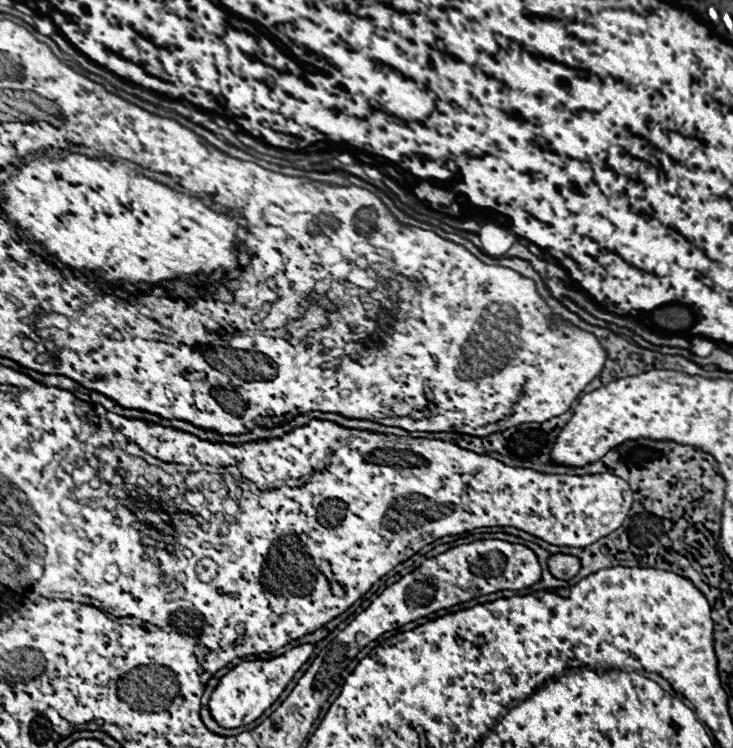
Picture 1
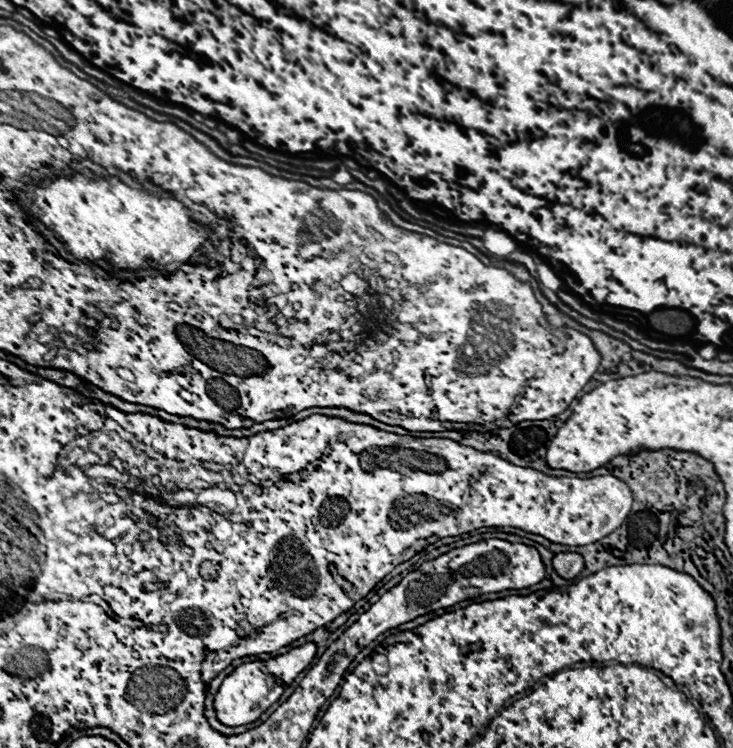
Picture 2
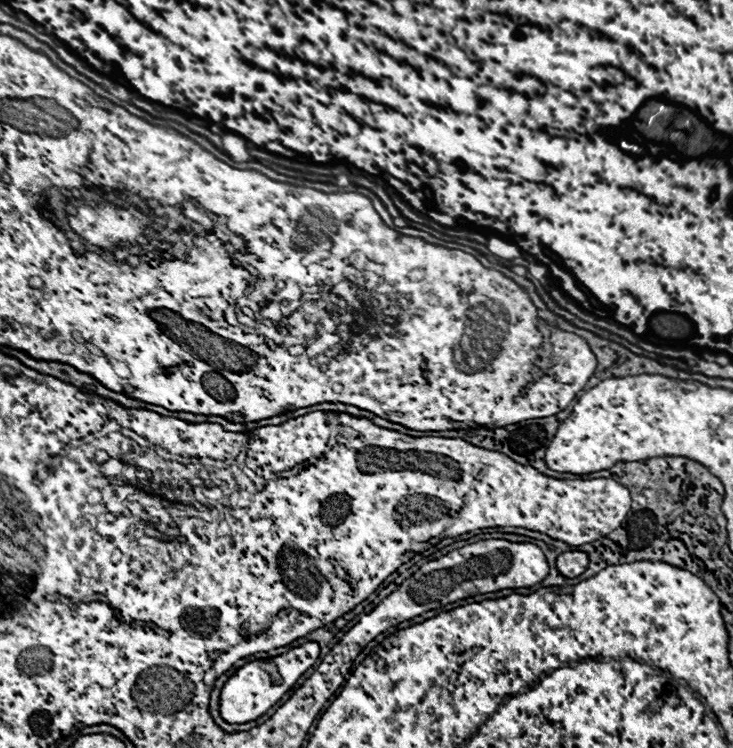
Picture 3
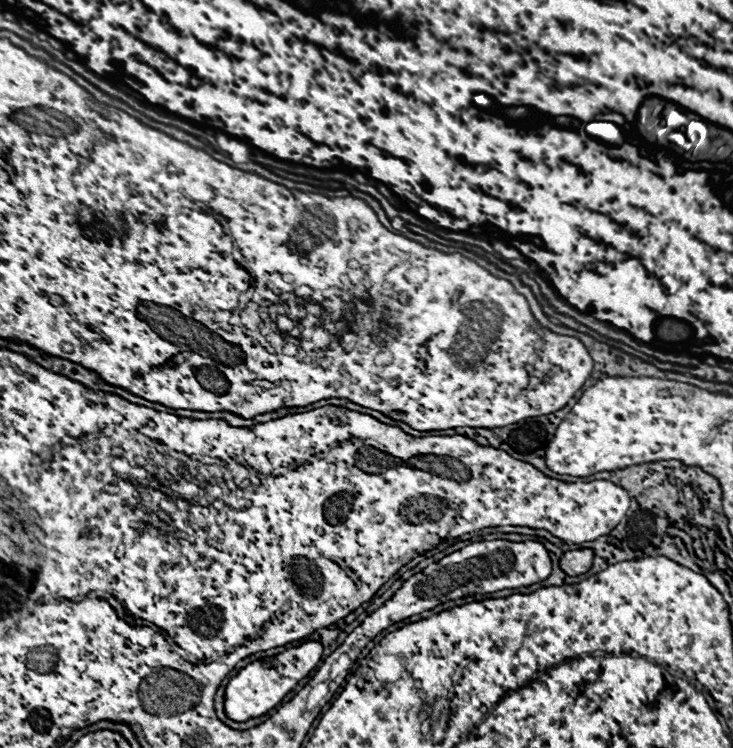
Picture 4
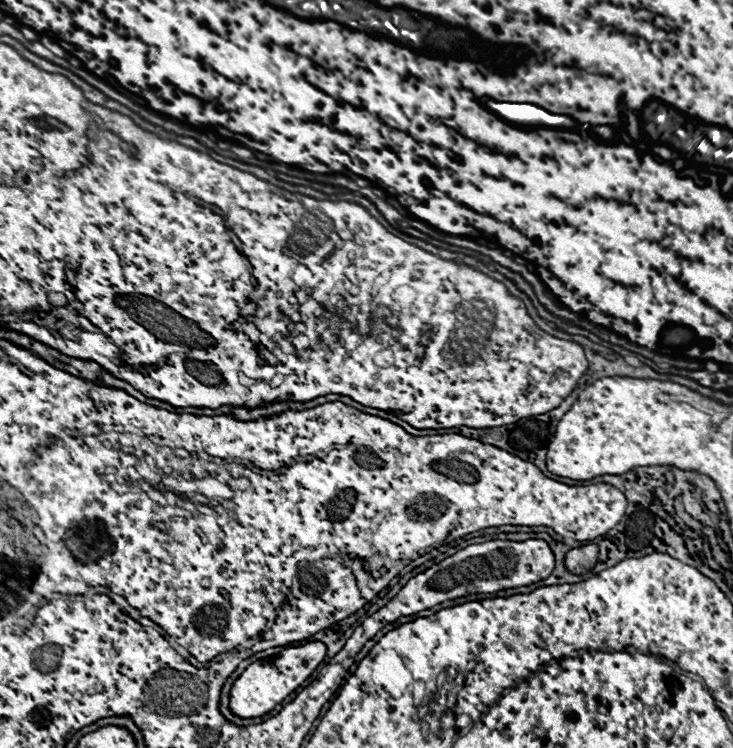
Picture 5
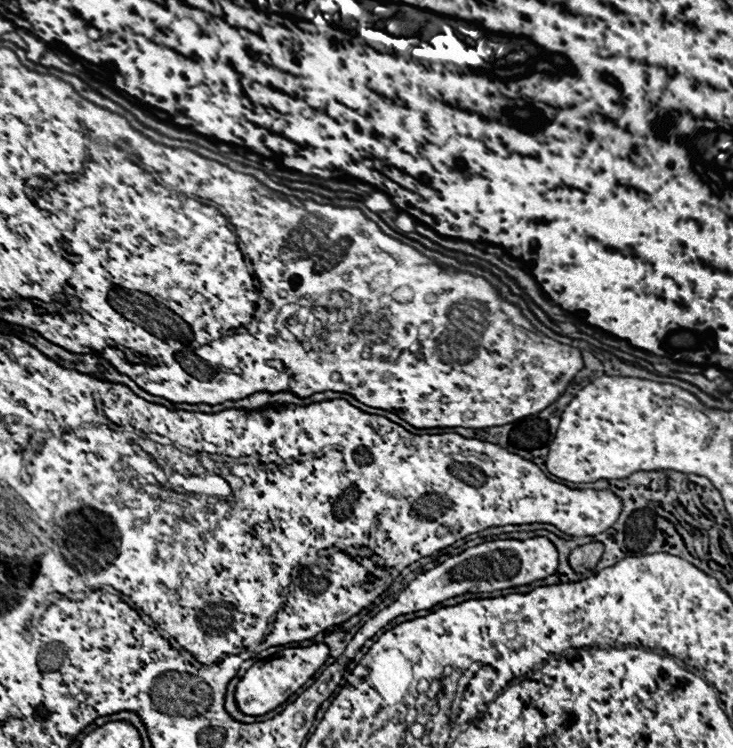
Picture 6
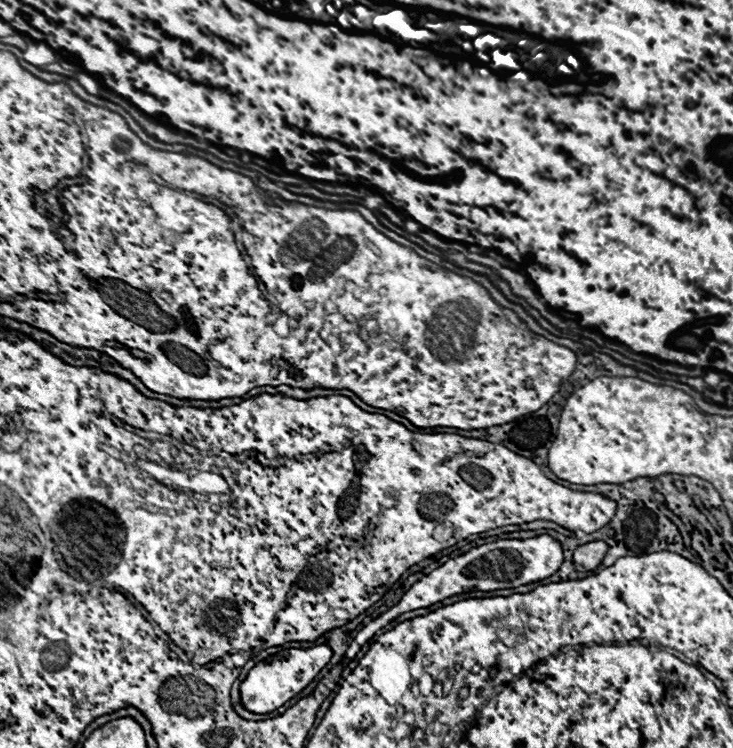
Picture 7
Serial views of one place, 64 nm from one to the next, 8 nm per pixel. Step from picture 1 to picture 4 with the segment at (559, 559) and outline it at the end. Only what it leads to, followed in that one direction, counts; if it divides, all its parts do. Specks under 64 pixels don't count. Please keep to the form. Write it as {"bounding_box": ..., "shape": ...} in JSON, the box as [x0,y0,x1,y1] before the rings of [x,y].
{"bounding_box":[560,548,594,576],"shape":[[[584,548],[584,550],[568,550],[560,558],[560,568],[568,576],[580,576],[592,568],[594,562],[594,550]]]}

